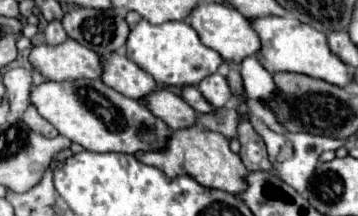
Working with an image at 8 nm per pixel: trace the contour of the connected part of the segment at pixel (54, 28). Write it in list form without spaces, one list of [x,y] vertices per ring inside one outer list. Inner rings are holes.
[[[60,20],[48,22],[48,26],[46,26],[46,30],[44,30],[44,36],[46,36],[46,42],[48,42],[48,44],[60,44],[60,42],[64,42],[64,40],[68,38],[66,32],[64,32],[64,28],[62,28],[62,22],[60,22]]]

